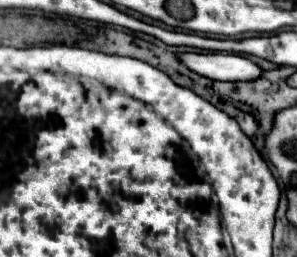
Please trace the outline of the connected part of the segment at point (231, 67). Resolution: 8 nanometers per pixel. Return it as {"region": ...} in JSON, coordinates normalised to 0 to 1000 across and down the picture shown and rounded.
{"region":[[[620,202],[599,218],[599,233],[646,280],[680,288],[694,304],[721,311],[855,311],[882,272],[842,241],[835,226],[795,218],[795,210],[747,210],[747,202],[707,202],[707,210],[653,210]]]}

